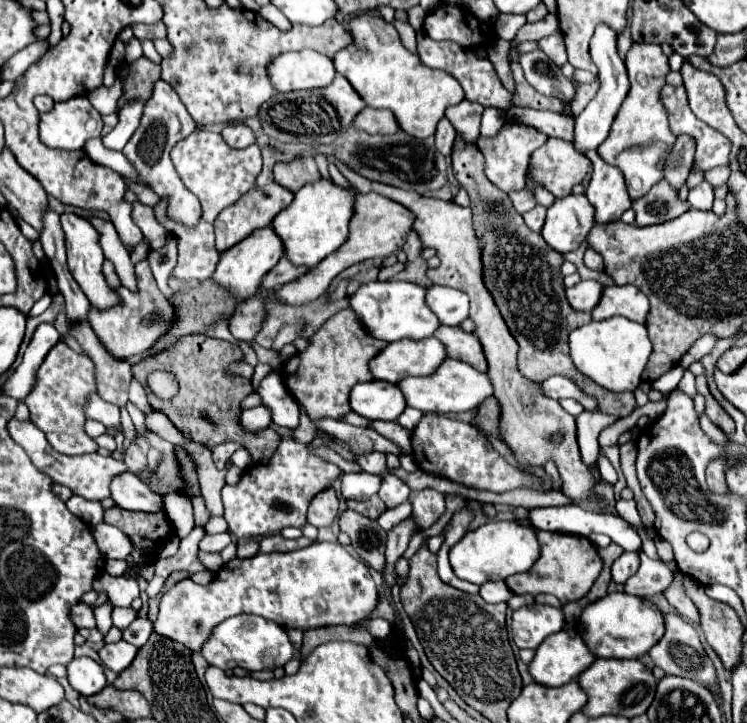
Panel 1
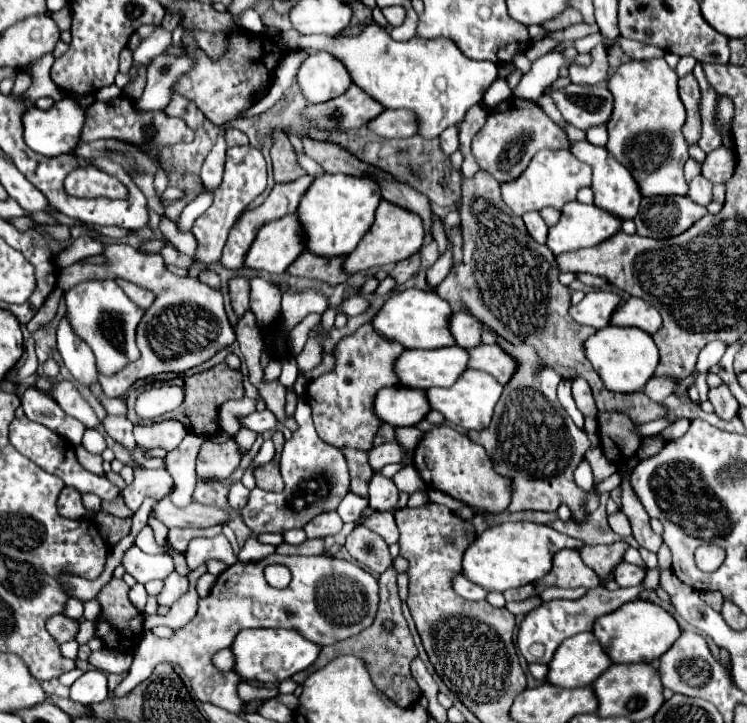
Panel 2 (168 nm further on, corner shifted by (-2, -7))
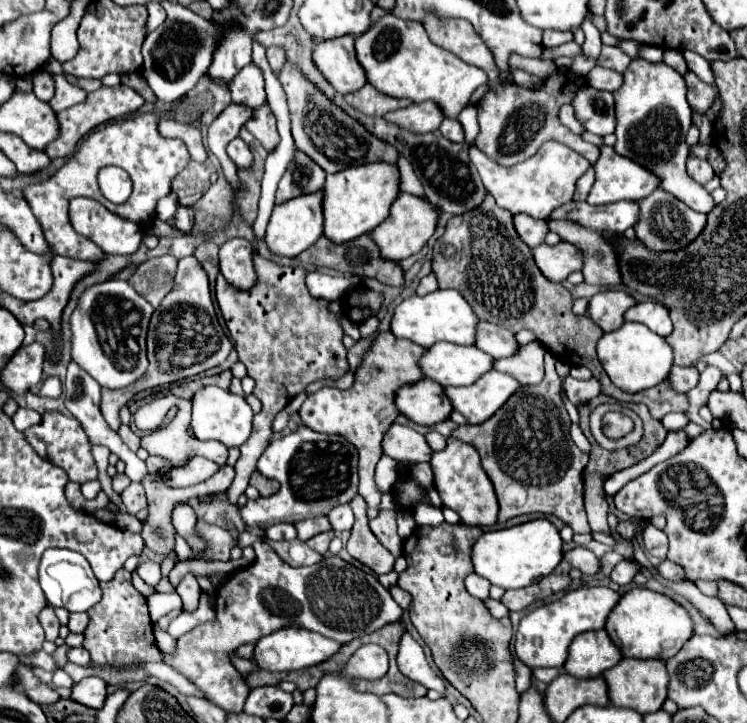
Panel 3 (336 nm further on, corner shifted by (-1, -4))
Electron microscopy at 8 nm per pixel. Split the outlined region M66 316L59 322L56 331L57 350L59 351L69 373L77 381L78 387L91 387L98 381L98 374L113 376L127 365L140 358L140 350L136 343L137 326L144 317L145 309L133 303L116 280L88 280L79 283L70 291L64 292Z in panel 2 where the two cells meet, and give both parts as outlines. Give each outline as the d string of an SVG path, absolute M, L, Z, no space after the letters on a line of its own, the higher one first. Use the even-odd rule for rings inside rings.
M88 280L64 292L66 319L73 333L89 345L98 374L113 376L140 358L136 343L137 326L145 309L133 303L116 280Z
M66 317L59 322L56 331L57 350L59 351L69 373L77 381L78 387L91 387L98 381L95 357L89 345L81 340L73 330Z

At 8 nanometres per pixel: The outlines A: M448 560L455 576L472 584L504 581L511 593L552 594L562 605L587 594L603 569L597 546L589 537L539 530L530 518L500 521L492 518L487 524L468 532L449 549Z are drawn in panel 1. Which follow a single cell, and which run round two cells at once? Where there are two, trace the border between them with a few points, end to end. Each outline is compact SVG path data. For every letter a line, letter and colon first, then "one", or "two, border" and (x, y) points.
A: two, border (516, 522), (526, 525), (534, 532), (539, 555), (528, 569), (511, 574), (503, 580)

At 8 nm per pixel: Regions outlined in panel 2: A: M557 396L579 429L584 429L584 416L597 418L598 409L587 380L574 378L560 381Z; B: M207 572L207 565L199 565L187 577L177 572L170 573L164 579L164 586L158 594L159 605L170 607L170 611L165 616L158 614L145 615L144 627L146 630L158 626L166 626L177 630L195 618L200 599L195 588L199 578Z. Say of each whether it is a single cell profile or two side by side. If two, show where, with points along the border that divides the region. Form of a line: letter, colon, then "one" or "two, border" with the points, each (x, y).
A: two, border (572, 380), (572, 398), (583, 416)
B: two, border (188, 576), (187, 589), (170, 608)

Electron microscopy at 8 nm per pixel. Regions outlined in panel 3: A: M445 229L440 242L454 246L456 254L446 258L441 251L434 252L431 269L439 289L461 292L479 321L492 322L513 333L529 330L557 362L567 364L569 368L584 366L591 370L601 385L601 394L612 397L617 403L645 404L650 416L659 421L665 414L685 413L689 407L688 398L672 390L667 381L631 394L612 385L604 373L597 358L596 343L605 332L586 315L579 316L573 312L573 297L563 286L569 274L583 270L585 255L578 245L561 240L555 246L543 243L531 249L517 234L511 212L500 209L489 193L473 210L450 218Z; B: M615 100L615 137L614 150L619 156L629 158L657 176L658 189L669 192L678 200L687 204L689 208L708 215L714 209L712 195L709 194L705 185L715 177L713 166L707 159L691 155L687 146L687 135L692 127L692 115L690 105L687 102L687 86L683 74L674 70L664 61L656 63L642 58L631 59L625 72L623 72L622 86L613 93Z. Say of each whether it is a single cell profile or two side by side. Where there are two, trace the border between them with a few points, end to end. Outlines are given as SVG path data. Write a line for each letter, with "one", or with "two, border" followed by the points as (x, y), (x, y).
A: two, border (532, 249), (533, 258), (538, 268), (553, 282), (562, 283)
B: two, border (690, 154), (685, 164), (687, 174), (704, 187)

